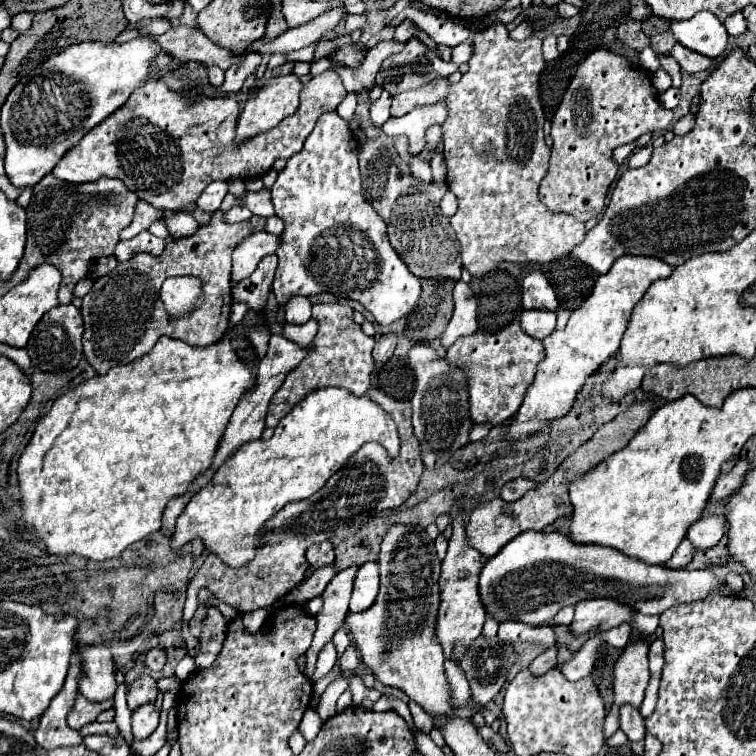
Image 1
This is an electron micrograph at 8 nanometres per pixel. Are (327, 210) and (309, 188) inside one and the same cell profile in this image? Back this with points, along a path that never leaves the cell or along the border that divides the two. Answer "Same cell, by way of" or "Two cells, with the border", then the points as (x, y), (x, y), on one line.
Same cell, by way of (331, 206)

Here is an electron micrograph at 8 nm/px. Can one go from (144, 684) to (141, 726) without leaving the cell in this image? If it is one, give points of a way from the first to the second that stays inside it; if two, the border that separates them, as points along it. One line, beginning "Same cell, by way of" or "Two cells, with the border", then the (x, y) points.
Two cells, with the border (132, 712), (138, 709), (138, 707), (142, 707), (142, 705), (147, 705), (148, 703), (154, 704)

